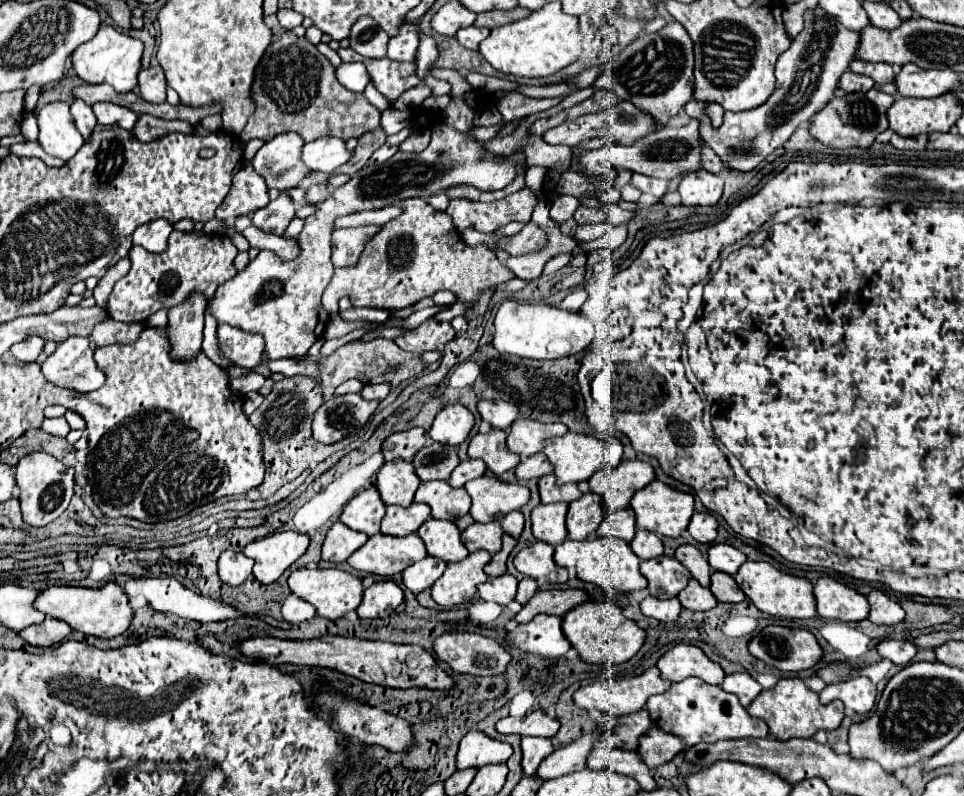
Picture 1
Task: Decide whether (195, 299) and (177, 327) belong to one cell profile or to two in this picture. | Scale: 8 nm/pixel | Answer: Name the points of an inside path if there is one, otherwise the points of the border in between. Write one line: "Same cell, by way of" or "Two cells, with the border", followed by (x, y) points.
Same cell, by way of (195, 325)

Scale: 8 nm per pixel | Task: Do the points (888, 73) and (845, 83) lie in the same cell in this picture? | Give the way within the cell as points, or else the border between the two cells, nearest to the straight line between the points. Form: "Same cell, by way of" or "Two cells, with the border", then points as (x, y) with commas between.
Two cells, with the border (852, 71), (856, 74), (863, 74), (864, 76), (870, 77), (872, 80), (874, 80), (875, 84)

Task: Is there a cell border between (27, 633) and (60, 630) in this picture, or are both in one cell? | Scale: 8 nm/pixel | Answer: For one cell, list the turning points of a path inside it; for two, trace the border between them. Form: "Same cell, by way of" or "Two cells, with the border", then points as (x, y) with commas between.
Same cell, by way of (44, 639)

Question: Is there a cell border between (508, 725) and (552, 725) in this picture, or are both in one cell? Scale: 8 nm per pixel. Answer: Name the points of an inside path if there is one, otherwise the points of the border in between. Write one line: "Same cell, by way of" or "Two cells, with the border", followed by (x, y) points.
Same cell, by way of (529, 730)

